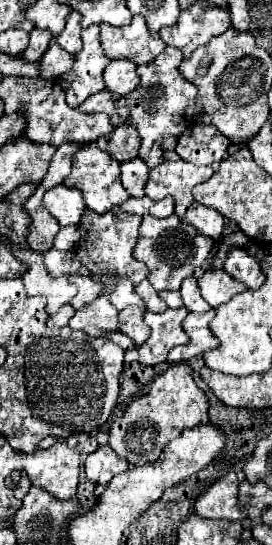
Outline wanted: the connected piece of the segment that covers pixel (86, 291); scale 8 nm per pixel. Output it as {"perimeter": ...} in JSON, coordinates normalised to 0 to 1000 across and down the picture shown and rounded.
{"perimeter":[[[265,505],[254,508],[254,516],[290,525],[290,539],[272,543],[257,552],[257,558],[276,569],[298,569],[290,550],[349,550],[371,536],[386,536],[379,521],[357,516],[349,517],[327,506]]]}

